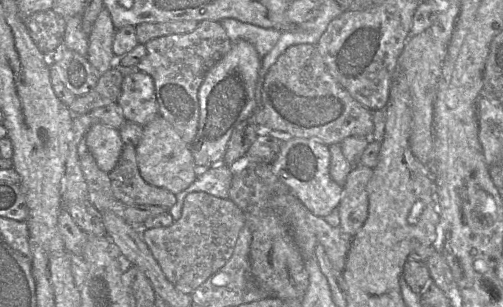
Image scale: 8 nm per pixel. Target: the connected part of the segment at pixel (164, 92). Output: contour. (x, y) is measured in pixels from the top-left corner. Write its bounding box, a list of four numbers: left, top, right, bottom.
[136,20,231,145]

